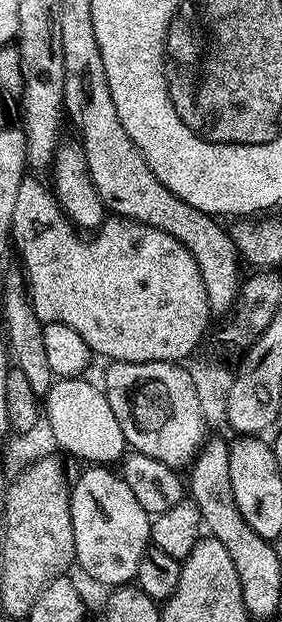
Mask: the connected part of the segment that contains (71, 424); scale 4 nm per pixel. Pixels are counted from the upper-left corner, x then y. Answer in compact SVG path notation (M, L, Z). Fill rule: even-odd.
M82 377L55 380L44 396L44 421L50 425L58 449L63 454L71 453L86 461L82 463L121 462L128 449L124 431L120 431L120 423L116 420L116 415L112 415L112 407L105 392L86 380Z

